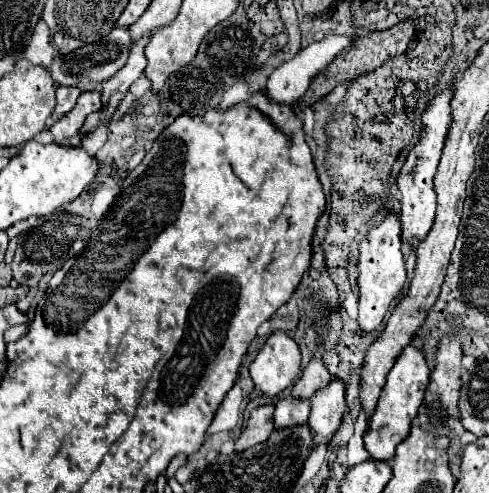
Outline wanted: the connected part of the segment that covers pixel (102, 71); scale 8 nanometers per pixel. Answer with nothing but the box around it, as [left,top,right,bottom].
[48,28,130,92]

